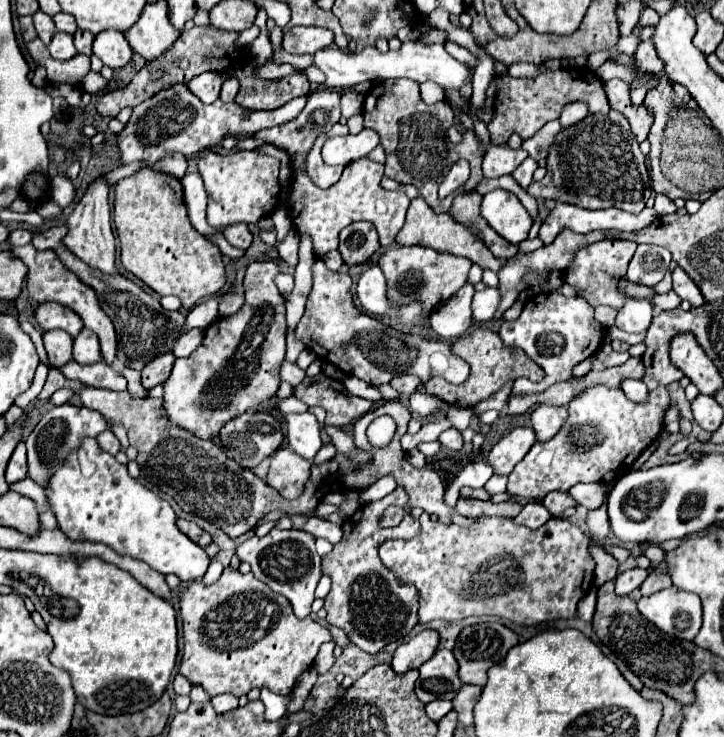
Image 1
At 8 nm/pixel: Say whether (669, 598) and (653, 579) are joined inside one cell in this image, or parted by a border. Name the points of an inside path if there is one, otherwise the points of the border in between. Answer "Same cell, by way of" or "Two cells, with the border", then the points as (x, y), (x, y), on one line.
Two cells, with the border (643, 596), (650, 596), (654, 593), (657, 593), (658, 591), (662, 591), (662, 589), (669, 589), (673, 586)

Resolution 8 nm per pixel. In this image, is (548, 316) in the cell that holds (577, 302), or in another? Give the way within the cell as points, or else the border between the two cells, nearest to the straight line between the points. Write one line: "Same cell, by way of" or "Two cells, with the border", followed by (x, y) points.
Same cell, by way of (550, 316)

